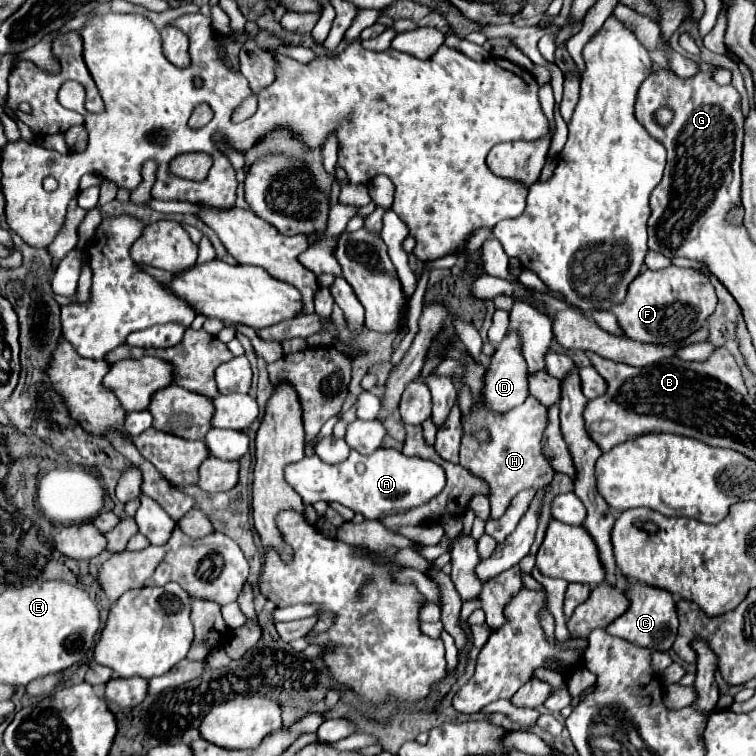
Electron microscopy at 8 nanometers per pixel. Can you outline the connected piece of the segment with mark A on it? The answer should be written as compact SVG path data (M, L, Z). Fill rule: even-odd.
M378 448L370 456L362 456L352 450L342 464L334 466L324 464L316 454L312 454L296 464L288 464L284 468L284 478L292 488L296 488L306 504L314 504L318 500L338 502L354 512L360 512L368 520L378 520L388 512L400 514L422 506L438 496L446 484L444 470L436 462L406 456L396 448Z

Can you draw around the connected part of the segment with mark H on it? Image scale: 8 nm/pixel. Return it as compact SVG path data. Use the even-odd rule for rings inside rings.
M452 348L446 352L446 356L450 358L466 358L468 366L466 366L466 374L462 380L454 380L454 386L456 390L460 388L460 384L468 384L472 388L472 394L474 394L474 406L472 406L472 412L470 416L462 418L462 424L464 424L464 438L462 438L462 446L460 446L460 466L464 466L466 470L474 472L476 476L484 478L492 490L492 496L490 496L490 518L500 518L506 508L508 508L508 502L512 502L512 498L522 492L522 490L528 490L528 488L534 488L534 490L540 490L544 488L552 476L554 476L554 468L546 462L546 458L542 456L542 446L540 446L540 440L542 440L542 432L546 428L546 406L542 406L536 398L528 396L528 400L524 404L520 404L518 408L512 408L510 412L506 414L500 414L500 416L494 416L492 412L484 412L484 410L478 410L478 400L480 400L480 390L482 390L482 378L484 378L484 372L486 368L482 364L476 364L470 360L470 356L458 348ZM478 428L488 428L490 430L490 436L492 440L488 444L478 444L470 432L472 430L478 430Z

